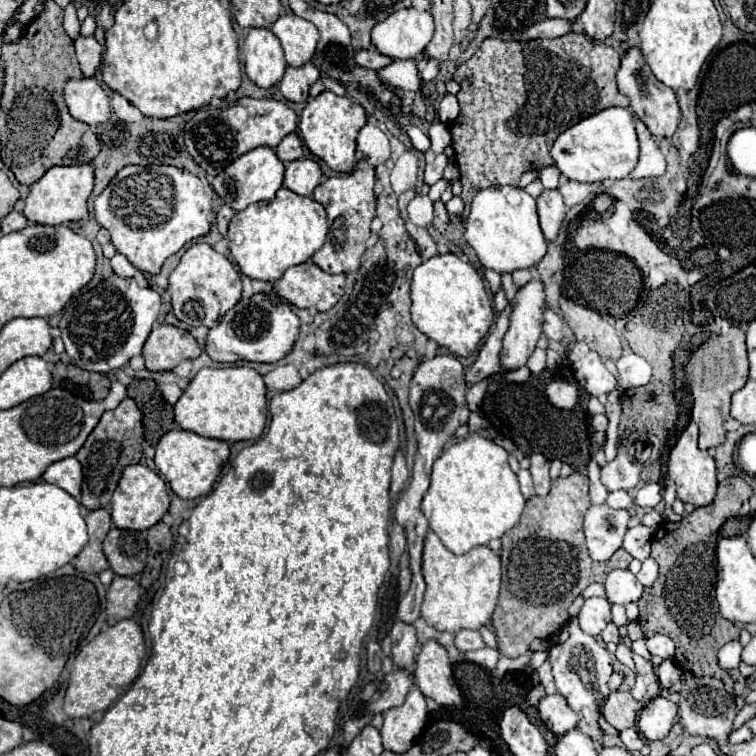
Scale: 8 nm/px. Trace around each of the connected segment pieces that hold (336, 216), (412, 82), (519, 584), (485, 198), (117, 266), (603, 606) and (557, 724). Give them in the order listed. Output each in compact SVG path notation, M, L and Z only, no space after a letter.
M362 159L352 173L328 177L314 189L312 197L324 205L330 229L326 243L312 255L312 261L326 273L348 273L360 267L360 257L366 251L366 239L370 237L370 223L376 213L374 181L374 167L366 159Z
M396 59L394 63L390 63L388 67L384 67L382 71L378 71L380 79L396 89L402 91L420 91L420 79L416 75L416 63L412 59Z
M572 473L566 479L558 477L552 481L550 493L530 499L520 523L502 535L502 589L492 627L498 651L504 657L520 657L528 651L532 639L550 639L568 623L570 603L590 583L602 583L612 569L630 565L632 555L626 549L618 549L612 561L606 563L590 559L582 533L582 519L588 507L588 477L580 473Z
M508 185L482 189L472 199L464 235L468 245L476 251L482 267L494 269L496 273L514 273L536 265L546 255L548 245L538 225L536 199L532 199L524 189Z
M116 253L110 259L110 265L112 265L112 269L114 269L114 273L118 277L134 277L134 273L136 273L136 267L124 255L120 255L120 253Z
M606 597L586 599L586 603L582 605L582 609L578 613L578 621L580 621L580 627L588 635L600 635L602 629L612 621L608 599Z
M558 693L546 695L538 705L538 713L544 725L556 735L564 735L566 731L574 729L578 723L578 715L568 707L566 699Z

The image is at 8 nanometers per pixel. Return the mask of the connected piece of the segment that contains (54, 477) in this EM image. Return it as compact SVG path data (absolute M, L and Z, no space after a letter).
M66 457L56 463L52 463L44 475L44 481L54 483L68 491L74 499L80 499L80 489L82 489L82 465L78 463L76 457Z

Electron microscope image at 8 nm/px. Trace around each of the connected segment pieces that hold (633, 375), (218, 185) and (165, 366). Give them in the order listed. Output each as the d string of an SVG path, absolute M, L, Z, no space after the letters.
M626 351L616 361L616 367L620 371L620 389L622 391L632 389L632 387L642 387L652 377L652 367L648 365L648 361L632 351Z
M256 147L244 153L240 159L232 161L224 173L216 175L212 181L212 187L228 207L232 207L234 211L242 211L252 203L272 201L276 191L282 187L282 179L284 179L284 163L276 157L274 149Z
M168 323L156 325L144 345L146 369L150 371L170 371L180 361L196 359L198 355L200 347L196 339L186 329Z

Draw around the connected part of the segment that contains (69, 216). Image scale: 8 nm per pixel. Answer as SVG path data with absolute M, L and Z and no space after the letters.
M94 163L86 165L70 165L70 167L50 167L42 179L38 179L30 187L30 195L26 197L24 215L32 223L42 225L62 225L68 221L80 221L88 219L88 207L86 201L94 189Z

